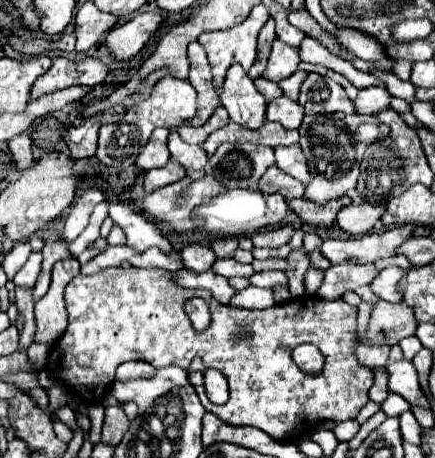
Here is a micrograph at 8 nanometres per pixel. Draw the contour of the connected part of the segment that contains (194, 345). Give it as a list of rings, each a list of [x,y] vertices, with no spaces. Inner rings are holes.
[[[133,266],[127,268],[127,270],[125,270],[125,268],[105,268],[105,270],[101,270],[101,272],[93,274],[93,276],[83,276],[83,274],[75,276],[75,278],[67,284],[67,288],[65,288],[65,302],[67,302],[67,308],[69,308],[69,326],[67,326],[67,330],[63,332],[63,336],[57,340],[55,350],[51,348],[51,354],[49,354],[49,360],[47,360],[47,370],[49,370],[51,378],[57,380],[57,382],[61,380],[65,386],[69,386],[69,388],[73,390],[73,396],[75,396],[77,400],[81,400],[81,402],[85,402],[85,404],[101,404],[103,398],[107,396],[105,392],[111,388],[111,384],[113,384],[113,380],[115,380],[115,370],[117,370],[117,366],[123,364],[123,362],[143,360],[143,362],[153,364],[155,368],[179,366],[179,368],[183,368],[183,370],[189,372],[189,382],[195,386],[195,392],[197,392],[197,396],[199,396],[199,400],[201,400],[201,404],[205,406],[207,412],[213,412],[213,414],[219,416],[225,424],[231,424],[231,426],[255,426],[261,428],[263,432],[267,432],[267,434],[269,434],[271,438],[275,438],[275,440],[289,440],[289,438],[293,438],[294,441],[296,437],[299,436],[301,428],[302,434],[304,429],[304,437],[307,437],[321,424],[321,420],[335,420],[335,422],[353,420],[353,418],[359,414],[359,410],[367,404],[367,400],[369,400],[369,398],[367,398],[367,392],[369,392],[369,388],[373,386],[375,370],[373,370],[373,368],[367,368],[367,366],[363,366],[363,364],[359,364],[359,360],[357,360],[357,356],[355,356],[355,348],[357,348],[357,308],[345,304],[343,300],[323,302],[323,298],[319,298],[319,296],[307,296],[307,300],[305,300],[305,298],[293,298],[295,302],[275,304],[275,306],[265,308],[265,310],[245,310],[245,308],[233,308],[233,306],[229,306],[229,304],[225,306],[225,304],[219,304],[219,302],[215,302],[213,298],[209,298],[213,320],[211,320],[211,324],[209,324],[209,328],[207,328],[205,332],[197,334],[197,332],[193,330],[193,326],[191,326],[191,322],[189,322],[185,310],[183,310],[183,304],[185,304],[189,298],[193,298],[193,296],[203,296],[203,294],[207,294],[207,290],[183,290],[181,286],[175,286],[175,282],[171,282],[171,272],[159,270],[159,268],[153,268],[153,270],[133,268]],[[299,344],[315,344],[315,346],[321,350],[321,354],[323,354],[323,358],[325,358],[325,364],[323,364],[323,370],[321,370],[319,374],[307,374],[307,372],[303,372],[303,370],[293,362],[291,352],[293,352],[293,348],[299,346]],[[195,356],[201,356],[201,360],[203,360],[203,364],[205,364],[207,370],[209,370],[209,368],[215,368],[215,370],[219,370],[219,372],[227,378],[227,382],[229,382],[229,400],[227,400],[225,406],[211,404],[209,398],[207,398],[207,394],[205,394],[205,386],[203,386],[203,378],[205,378],[203,372],[191,372],[191,370],[189,370],[189,368],[191,368],[191,360],[193,360]]]

